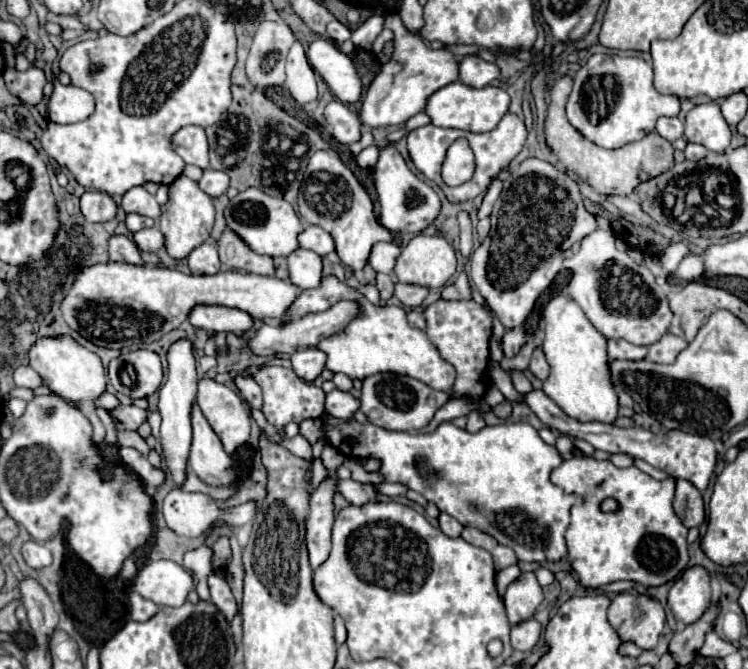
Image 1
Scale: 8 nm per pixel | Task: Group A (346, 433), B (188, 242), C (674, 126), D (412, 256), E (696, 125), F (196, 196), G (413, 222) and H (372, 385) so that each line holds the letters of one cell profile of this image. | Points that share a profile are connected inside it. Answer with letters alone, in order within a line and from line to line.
A
B F
C
D
E
G
H

